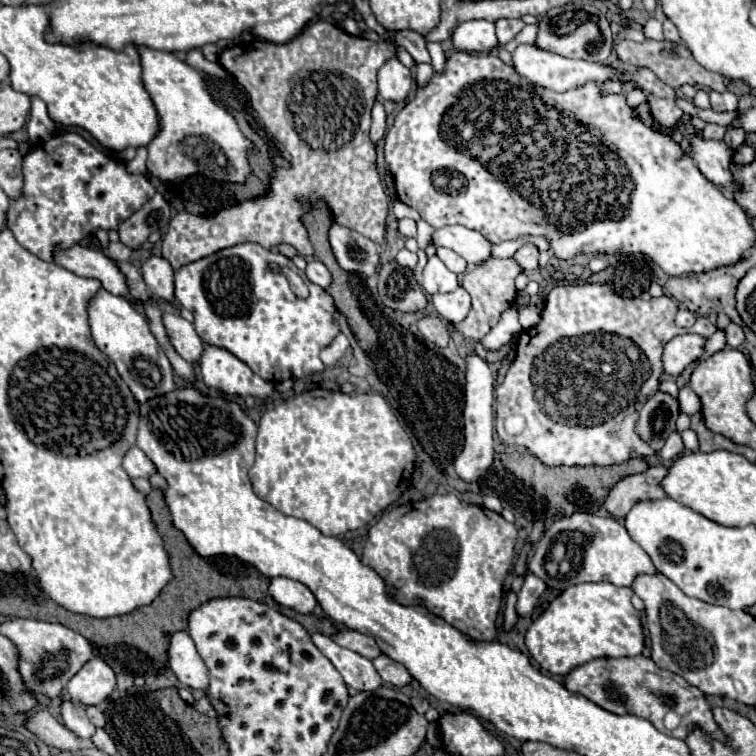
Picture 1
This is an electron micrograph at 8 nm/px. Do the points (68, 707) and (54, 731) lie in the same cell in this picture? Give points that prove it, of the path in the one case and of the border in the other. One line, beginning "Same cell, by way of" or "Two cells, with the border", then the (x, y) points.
Two cells, with the border (59, 718), (60, 720), (62, 720), (63, 725), (66, 726), (68, 730), (71, 730), (74, 734), (76, 734), (78, 738), (91, 739)

